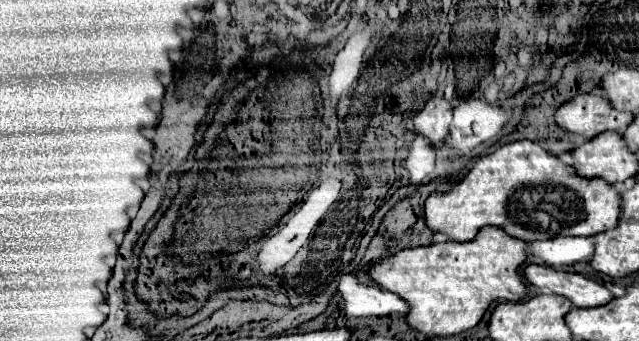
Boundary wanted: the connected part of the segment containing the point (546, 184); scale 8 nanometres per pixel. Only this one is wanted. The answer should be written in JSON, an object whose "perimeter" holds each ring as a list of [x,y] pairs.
{"perimeter":[[[511,141],[497,147],[493,153],[475,161],[473,169],[451,189],[433,191],[425,199],[423,221],[431,231],[451,237],[451,241],[471,241],[481,225],[503,229],[507,235],[521,241],[551,239],[557,235],[595,235],[605,229],[613,229],[619,217],[619,193],[603,179],[579,177],[567,163],[549,155],[533,141]]]}

